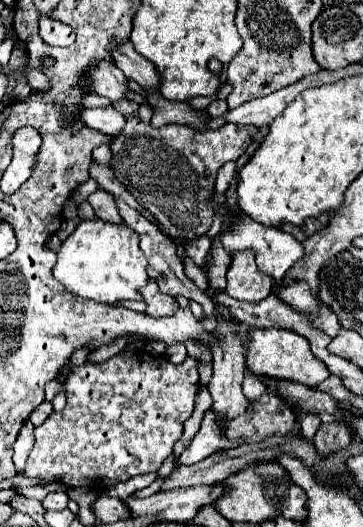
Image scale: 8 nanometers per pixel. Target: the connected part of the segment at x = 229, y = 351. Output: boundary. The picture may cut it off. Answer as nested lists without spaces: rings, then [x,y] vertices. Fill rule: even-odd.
[[[217,320],[217,328],[213,332],[217,344],[211,346],[211,354],[213,354],[213,378],[207,384],[211,396],[213,396],[213,406],[211,410],[219,412],[221,416],[227,418],[235,418],[237,414],[243,414],[243,410],[247,408],[247,398],[241,392],[241,380],[243,380],[243,372],[245,372],[245,346],[239,342],[239,338],[235,338],[235,330],[231,330],[231,326],[227,326],[227,322],[219,322]]]

